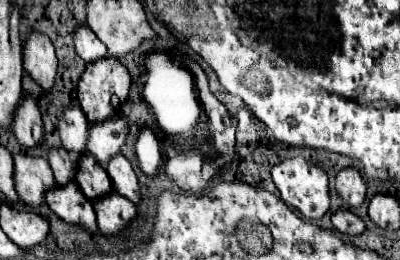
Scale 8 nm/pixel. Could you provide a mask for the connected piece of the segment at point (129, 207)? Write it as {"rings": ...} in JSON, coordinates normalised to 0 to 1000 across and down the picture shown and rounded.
{"rings":[[[288,731],[253,769],[233,769],[233,800],[243,831],[243,869],[258,900],[298,892],[303,877],[313,877],[318,854],[338,838],[338,785]]]}

